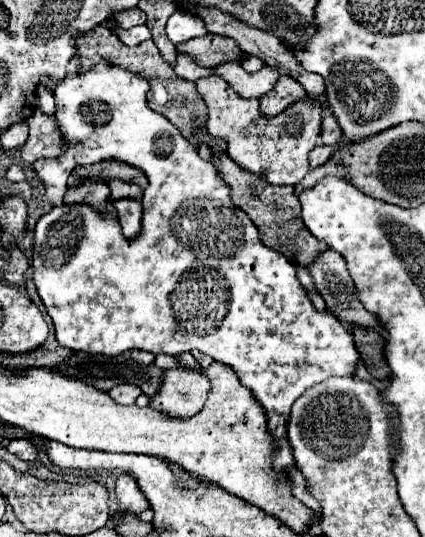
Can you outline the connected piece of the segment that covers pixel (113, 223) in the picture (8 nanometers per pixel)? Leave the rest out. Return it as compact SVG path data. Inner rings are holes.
M100 64L94 66L94 70L86 72L86 74L74 74L74 76L66 76L62 82L58 82L56 90L54 90L54 98L56 98L56 120L60 124L60 132L64 136L64 146L66 150L60 154L60 158L40 158L33 164L33 169L38 172L38 178L44 182L46 194L44 194L44 204L52 206L52 210L48 214L44 214L34 230L34 244L32 244L32 282L42 298L42 304L48 310L48 316L54 322L54 330L56 330L56 340L60 346L70 348L70 350L82 350L82 352L90 352L90 354L104 354L104 356L120 356L126 350L146 350L152 354L182 354L182 352L190 352L194 348L198 348L200 352L212 356L216 362L228 364L230 368L234 368L234 372L240 376L240 382L252 390L254 398L260 402L260 406L264 408L264 414L268 418L268 428L272 432L272 436L276 438L276 442L280 444L280 452L278 456L274 456L274 466L278 468L278 472L288 472L290 480L292 480L292 494L306 504L310 510L316 512L316 516L320 516L320 504L318 500L310 494L308 490L308 482L304 478L304 474L300 472L300 468L296 466L296 460L292 458L292 448L288 442L288 420L290 420L290 408L292 404L314 384L320 384L328 378L334 376L354 376L356 374L356 366L358 366L358 350L354 346L352 334L346 332L346 328L340 324L340 320L332 314L320 314L314 306L312 300L308 296L308 292L302 288L302 284L298 282L296 276L296 266L292 262L288 262L280 252L266 248L258 236L258 230L254 226L254 222L240 210L234 206L232 198L230 198L230 186L222 180L216 164L210 158L202 158L198 154L198 150L188 144L188 140L184 140L178 132L178 128L164 118L162 114L154 112L152 108L148 108L146 102L146 92L148 92L148 82L142 76L136 76L128 70L110 66L110 64ZM115 159L127 163L136 168L140 168L144 172L144 176L148 178L148 188L143 191L142 196L142 232L138 238L134 240L126 240L120 232L120 224L116 220L116 214L112 216L100 216L98 212L94 212L92 208L84 208L84 206L64 206L62 198L66 194L66 180L72 172L74 166L84 166L88 164L96 164L102 160Z

